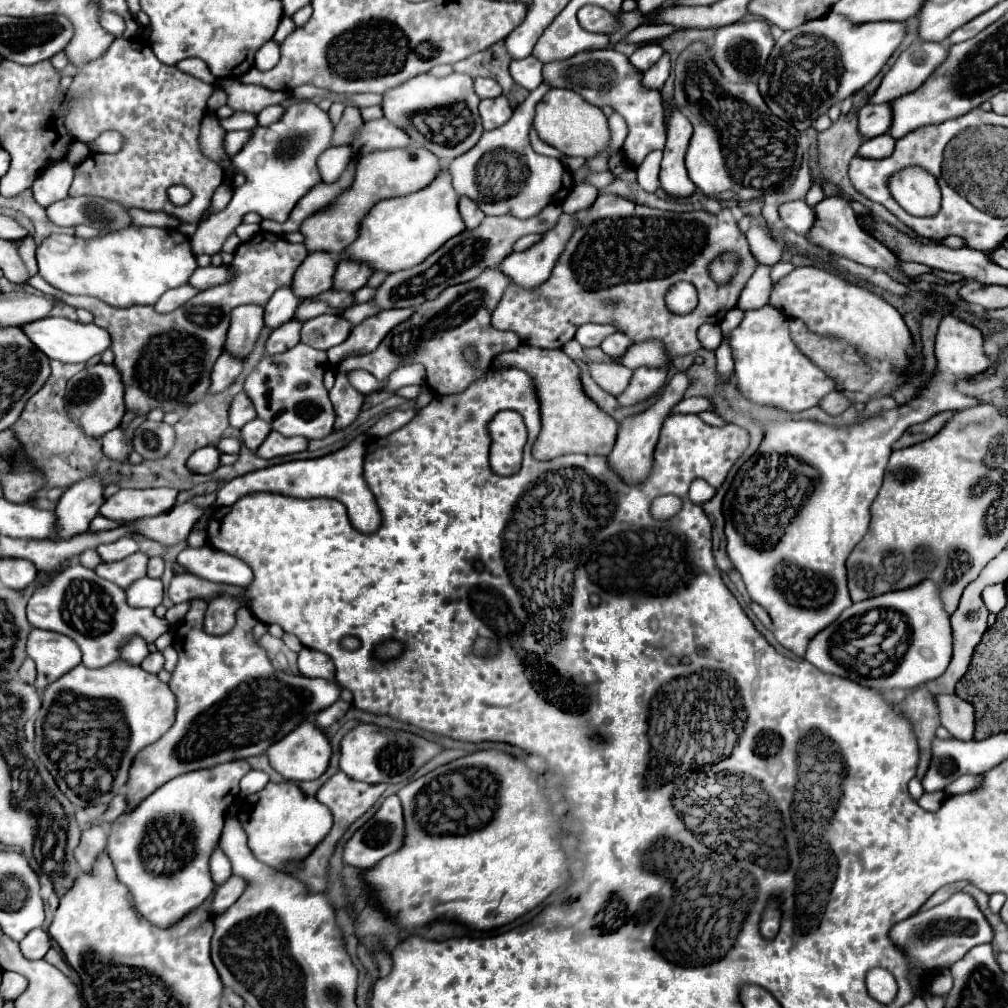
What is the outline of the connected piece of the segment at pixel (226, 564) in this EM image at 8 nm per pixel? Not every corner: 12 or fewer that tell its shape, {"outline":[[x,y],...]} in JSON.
{"outline":[[212,546],[184,548],[178,564],[192,574],[248,586],[250,566]]}

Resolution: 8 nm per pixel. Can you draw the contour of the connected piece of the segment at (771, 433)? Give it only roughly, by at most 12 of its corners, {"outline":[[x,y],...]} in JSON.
{"outline":[[946,314],[934,376],[848,426],[770,420],[722,502],[776,640],[852,606],[844,562],[892,444],[994,364]]}

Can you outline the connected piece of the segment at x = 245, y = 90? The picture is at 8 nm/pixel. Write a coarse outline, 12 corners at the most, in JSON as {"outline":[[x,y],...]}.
{"outline":[[220,80],[228,106],[236,112],[258,114],[266,106],[282,104],[286,92]]}

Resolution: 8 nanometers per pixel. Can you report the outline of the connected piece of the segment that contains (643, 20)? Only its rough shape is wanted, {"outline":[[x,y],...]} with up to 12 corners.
{"outline":[[600,6],[578,10],[578,22],[588,32],[600,32],[612,44],[634,28],[650,24],[636,10],[608,12]]}

